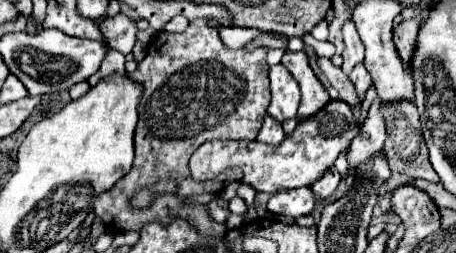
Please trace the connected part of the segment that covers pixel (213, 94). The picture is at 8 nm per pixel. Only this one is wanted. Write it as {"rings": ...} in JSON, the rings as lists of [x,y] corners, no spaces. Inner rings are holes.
{"rings":[[[198,17],[190,21],[188,29],[182,33],[156,33],[152,39],[146,57],[140,61],[138,69],[132,73],[136,81],[144,85],[144,97],[140,101],[140,121],[136,127],[136,137],[134,137],[134,147],[136,147],[136,159],[132,171],[122,177],[110,191],[100,193],[94,201],[94,213],[106,223],[108,229],[114,231],[140,231],[148,221],[162,221],[168,223],[168,217],[176,215],[188,219],[194,227],[200,227],[198,231],[204,235],[212,237],[222,237],[226,235],[226,225],[216,223],[209,216],[205,205],[198,203],[186,203],[188,197],[200,195],[200,193],[220,193],[230,181],[242,179],[242,175],[218,175],[214,181],[194,181],[190,171],[188,171],[188,161],[190,155],[206,141],[212,139],[244,139],[244,141],[254,141],[260,127],[262,119],[266,115],[266,109],[270,105],[270,79],[268,79],[268,63],[266,63],[266,47],[256,47],[256,49],[238,49],[238,51],[228,51],[220,43],[218,29],[208,25],[210,19]],[[160,179],[170,179],[176,181],[176,193],[168,193],[168,207],[166,205],[166,195],[154,201],[152,207],[144,209],[134,209],[130,205],[130,199],[142,189],[142,187],[152,187]]]}

